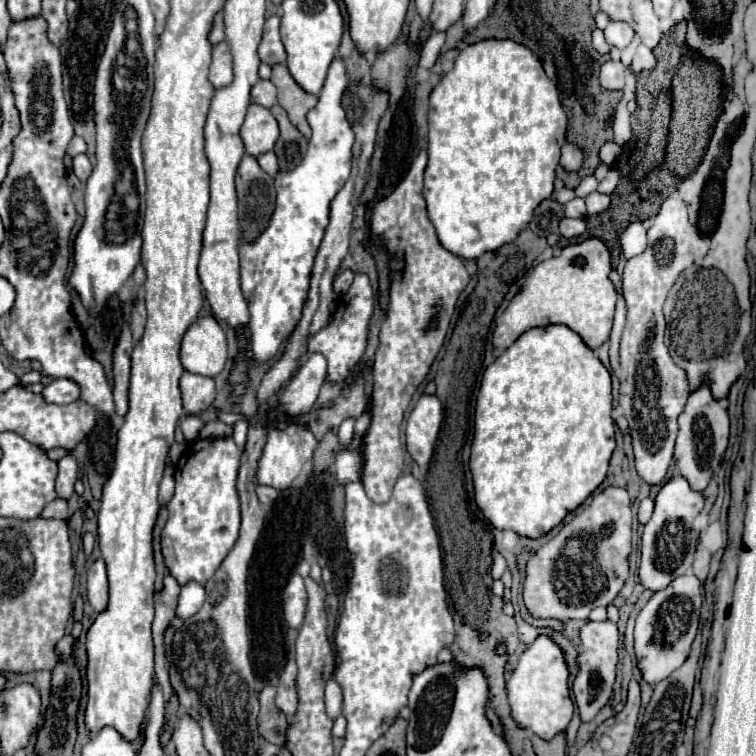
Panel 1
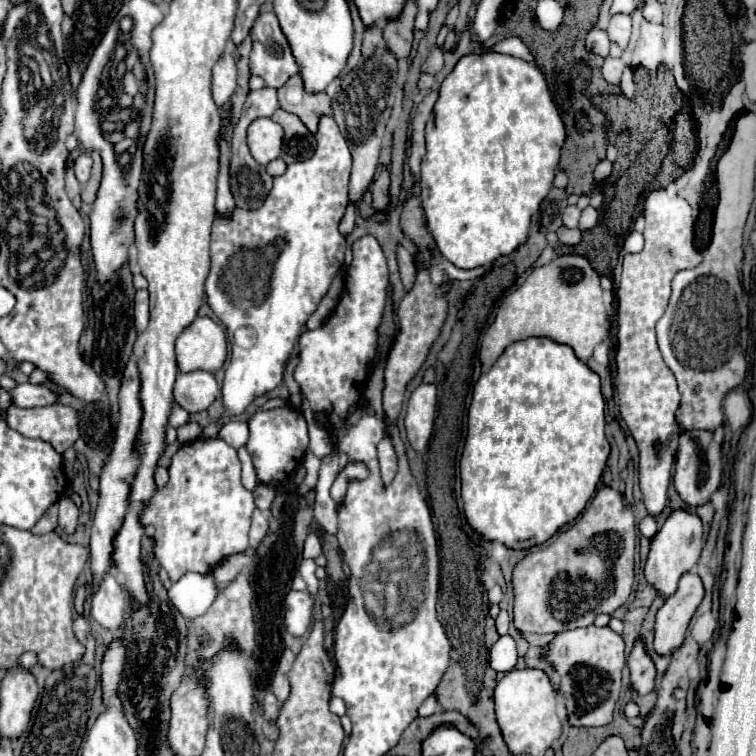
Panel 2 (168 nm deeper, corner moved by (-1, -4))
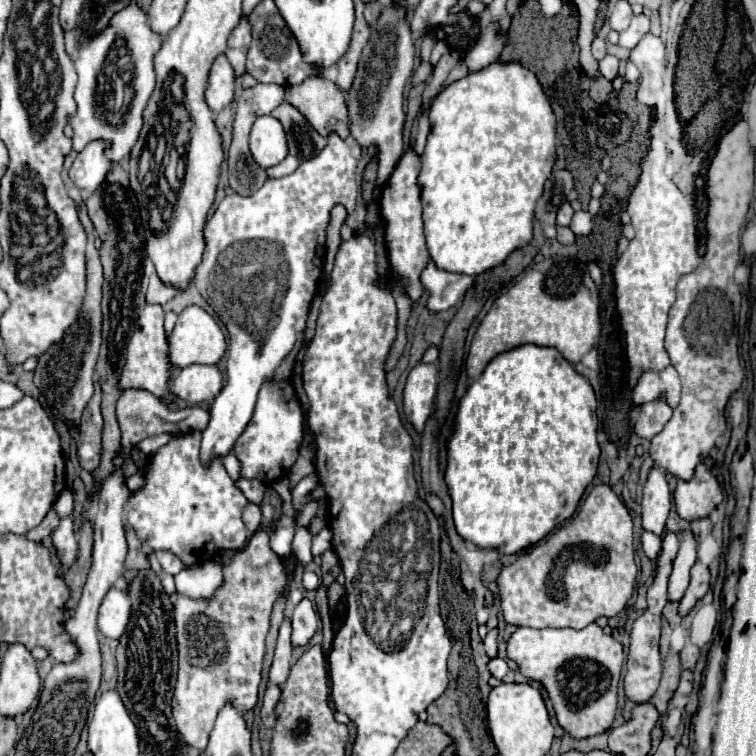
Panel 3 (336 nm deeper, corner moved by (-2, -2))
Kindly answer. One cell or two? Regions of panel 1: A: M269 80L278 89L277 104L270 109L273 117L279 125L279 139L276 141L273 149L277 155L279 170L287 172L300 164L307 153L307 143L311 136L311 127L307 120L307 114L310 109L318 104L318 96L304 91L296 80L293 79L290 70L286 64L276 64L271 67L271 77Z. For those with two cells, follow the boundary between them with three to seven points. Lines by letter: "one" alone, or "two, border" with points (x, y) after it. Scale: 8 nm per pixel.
A: two, border (277, 104), (290, 121), (307, 139)

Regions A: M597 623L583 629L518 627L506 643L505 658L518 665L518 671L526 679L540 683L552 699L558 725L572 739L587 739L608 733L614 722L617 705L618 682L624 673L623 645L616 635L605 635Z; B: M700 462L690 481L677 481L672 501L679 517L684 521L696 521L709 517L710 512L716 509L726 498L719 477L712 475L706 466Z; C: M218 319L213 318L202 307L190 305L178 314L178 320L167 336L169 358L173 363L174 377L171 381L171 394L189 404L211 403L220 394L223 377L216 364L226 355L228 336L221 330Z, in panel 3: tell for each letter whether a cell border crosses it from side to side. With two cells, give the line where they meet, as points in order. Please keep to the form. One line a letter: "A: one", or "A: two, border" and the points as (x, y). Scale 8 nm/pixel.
A: one
B: one
C: two, border (215, 364), (194, 363), (176, 369)

